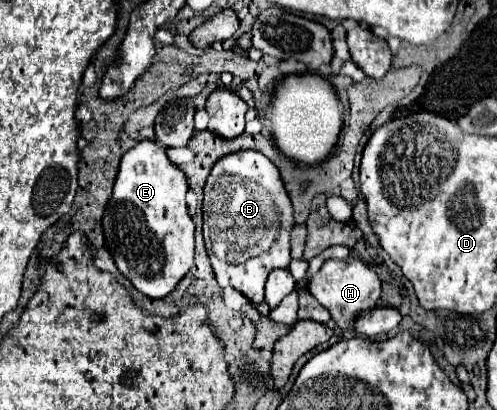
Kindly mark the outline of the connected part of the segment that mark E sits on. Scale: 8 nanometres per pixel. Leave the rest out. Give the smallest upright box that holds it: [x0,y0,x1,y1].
[104,140,194,298]

